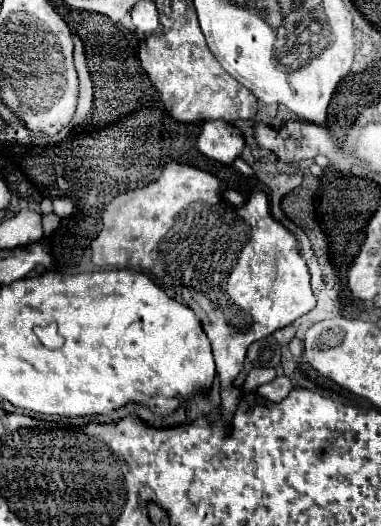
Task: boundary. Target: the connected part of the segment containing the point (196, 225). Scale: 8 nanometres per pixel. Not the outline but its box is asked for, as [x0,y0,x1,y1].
[92,164,316,424]

